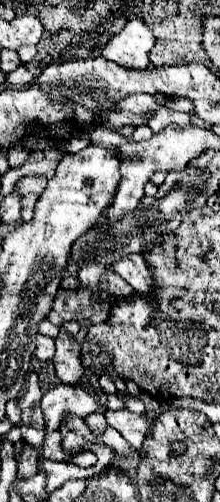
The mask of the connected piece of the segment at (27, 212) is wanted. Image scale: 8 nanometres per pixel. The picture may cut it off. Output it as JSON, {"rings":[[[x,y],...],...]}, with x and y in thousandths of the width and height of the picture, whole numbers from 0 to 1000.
{"rings":[[[118,388],[100,392],[100,440],[136,440],[155,432],[155,404],[164,404],[164,388]]]}

